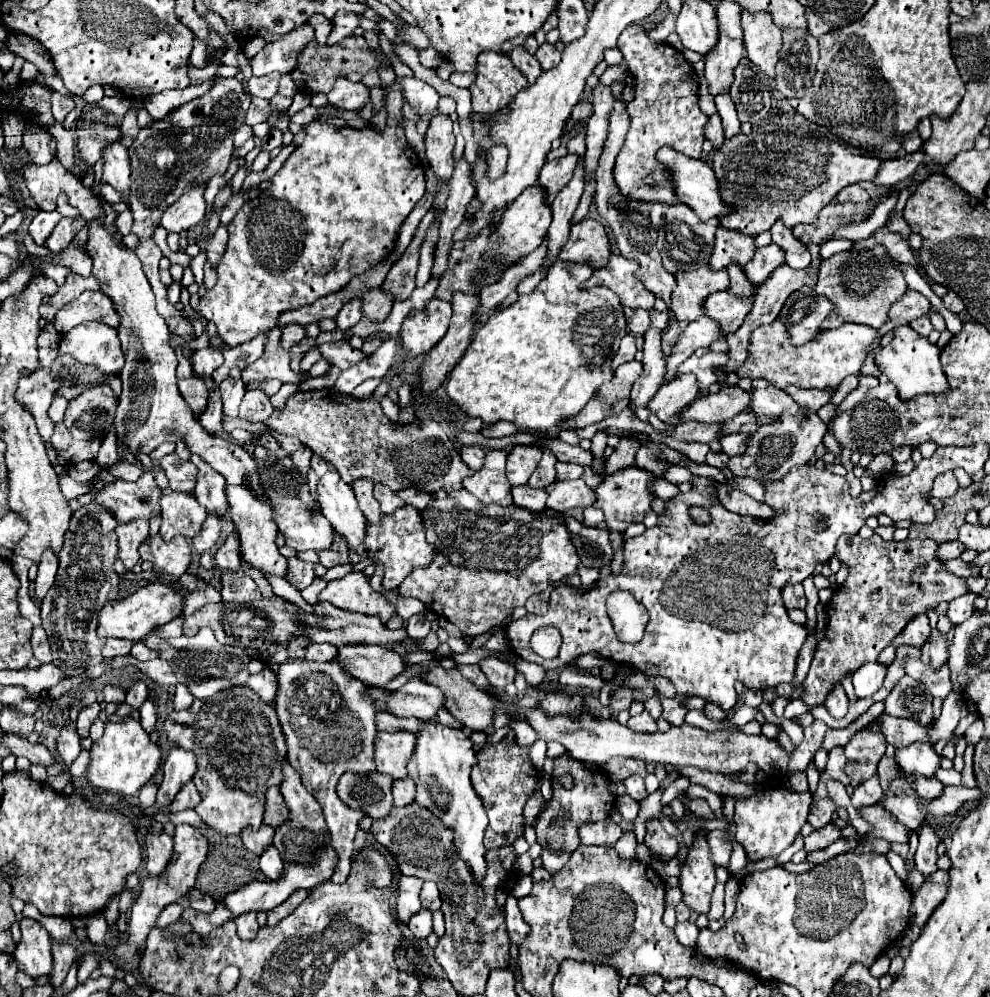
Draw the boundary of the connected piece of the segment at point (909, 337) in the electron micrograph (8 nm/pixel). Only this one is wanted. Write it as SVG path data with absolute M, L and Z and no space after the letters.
M900 326L894 330L894 338L888 346L876 354L876 364L888 376L888 380L898 388L900 398L914 398L918 394L948 394L948 378L940 366L940 348L932 346L926 338L918 336L910 326Z

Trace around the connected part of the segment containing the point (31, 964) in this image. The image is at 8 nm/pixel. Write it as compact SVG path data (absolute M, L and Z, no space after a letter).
M22 918L20 928L22 928L22 940L18 942L14 952L20 972L32 978L50 974L54 966L50 934L42 928L40 922L32 918Z

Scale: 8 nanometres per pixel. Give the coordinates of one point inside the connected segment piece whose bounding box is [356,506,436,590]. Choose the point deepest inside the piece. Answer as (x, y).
(398, 541)

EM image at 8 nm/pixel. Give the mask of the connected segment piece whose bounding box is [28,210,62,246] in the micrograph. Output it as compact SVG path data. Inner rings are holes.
M54 210L54 212L38 212L34 218L32 218L32 222L30 222L30 226L28 226L28 232L30 232L30 236L32 236L32 240L38 244L38 246L44 246L46 244L46 240L48 240L48 236L52 234L52 228L58 224L58 220L60 220L62 216Z

